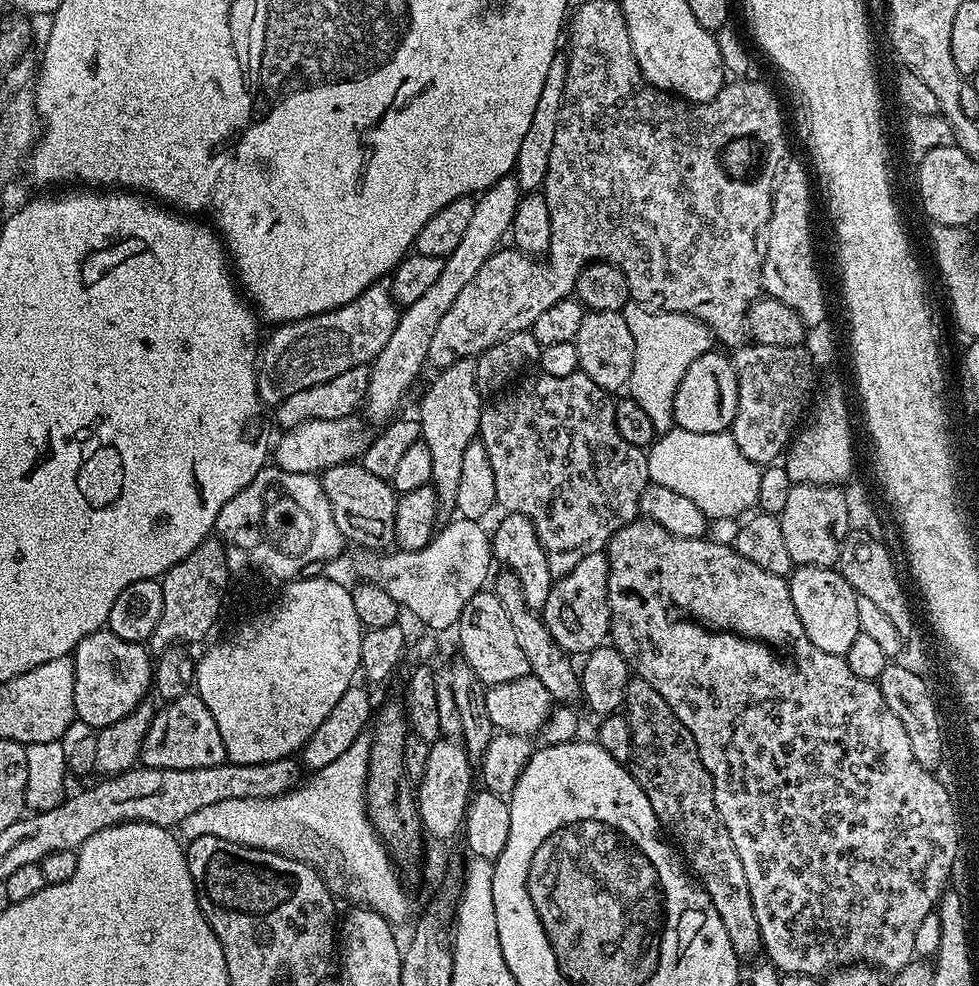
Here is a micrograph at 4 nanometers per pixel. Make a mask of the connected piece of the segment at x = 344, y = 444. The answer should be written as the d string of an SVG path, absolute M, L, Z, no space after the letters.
M356 418L302 422L287 429L283 435L284 437L274 444L274 464L290 474L322 474L327 468L355 461L363 457L369 441Z

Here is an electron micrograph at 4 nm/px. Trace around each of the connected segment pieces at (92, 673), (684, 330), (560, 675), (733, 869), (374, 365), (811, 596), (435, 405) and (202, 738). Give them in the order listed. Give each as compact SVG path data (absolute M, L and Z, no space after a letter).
M101 630L82 638L71 657L74 666L75 719L99 730L126 718L152 688L153 657L143 643Z
M635 302L624 308L626 326L634 338L634 366L626 388L631 399L646 410L646 418L663 434L673 427L672 403L674 394L694 358L706 354L713 347L714 337L708 327L686 312L654 312Z
M504 570L501 573L494 585L494 591L502 602L502 606L506 606L506 614L510 614L510 623L514 625L514 635L518 637L518 646L522 646L522 654L526 654L526 662L530 662L531 675L536 676L538 682L542 682L542 686L546 686L553 701L567 706L574 702L571 700L579 701L581 699L580 677L577 669L572 669L573 657L552 641L550 630L544 625L543 619L524 604L520 584L517 583L511 571Z
M639 678L629 679L625 687L622 715L630 726L632 777L642 786L646 798L650 798L661 829L670 837L710 902L714 902L714 910L718 910L718 918L722 918L722 926L726 926L726 935L736 955L759 957L762 945L758 918L754 918L754 902L750 902L750 886L746 886L742 858L738 858L738 850L734 850L734 842L730 842L730 830L726 830L718 814L714 782L706 766L702 766L690 730L682 726L666 698L662 698L650 682Z
M509 174L494 182L489 188L475 197L476 205L470 222L466 225L464 236L459 240L455 250L446 257L438 279L430 285L430 290L418 298L411 306L397 315L394 334L386 341L386 346L377 354L370 365L368 374L368 393L366 409L374 419L387 419L403 398L408 387L423 368L426 368L430 338L434 338L434 330L438 330L438 322L442 322L442 314L454 306L454 298L462 294L462 286L466 286L482 270L482 266L501 247L500 239L509 235L514 210L518 206L522 193L515 175Z
M797 567L787 581L794 610L798 610L802 630L806 630L806 638L810 638L810 642L814 642L814 646L826 654L847 657L854 638L858 638L861 632L856 589L846 582L844 575L836 568Z
M458 358L450 367L439 369L420 400L420 440L430 450L431 485L436 492L436 515L440 518L456 512L462 454L480 431L482 395L475 388L475 364L475 359Z
M179 696L157 707L150 730L146 730L146 738L140 747L139 763L143 767L190 770L218 766L225 760L226 746L222 734L218 734L218 722L214 722L214 714L206 710L206 702L202 702L200 696Z

